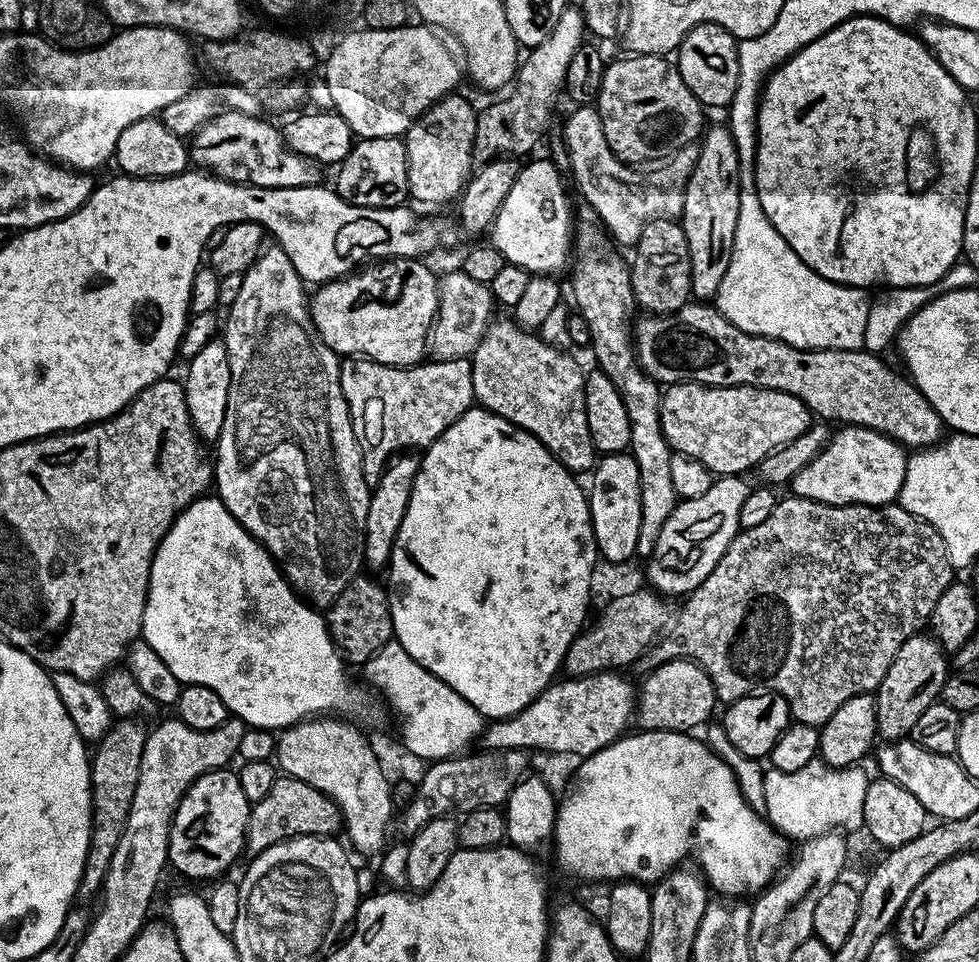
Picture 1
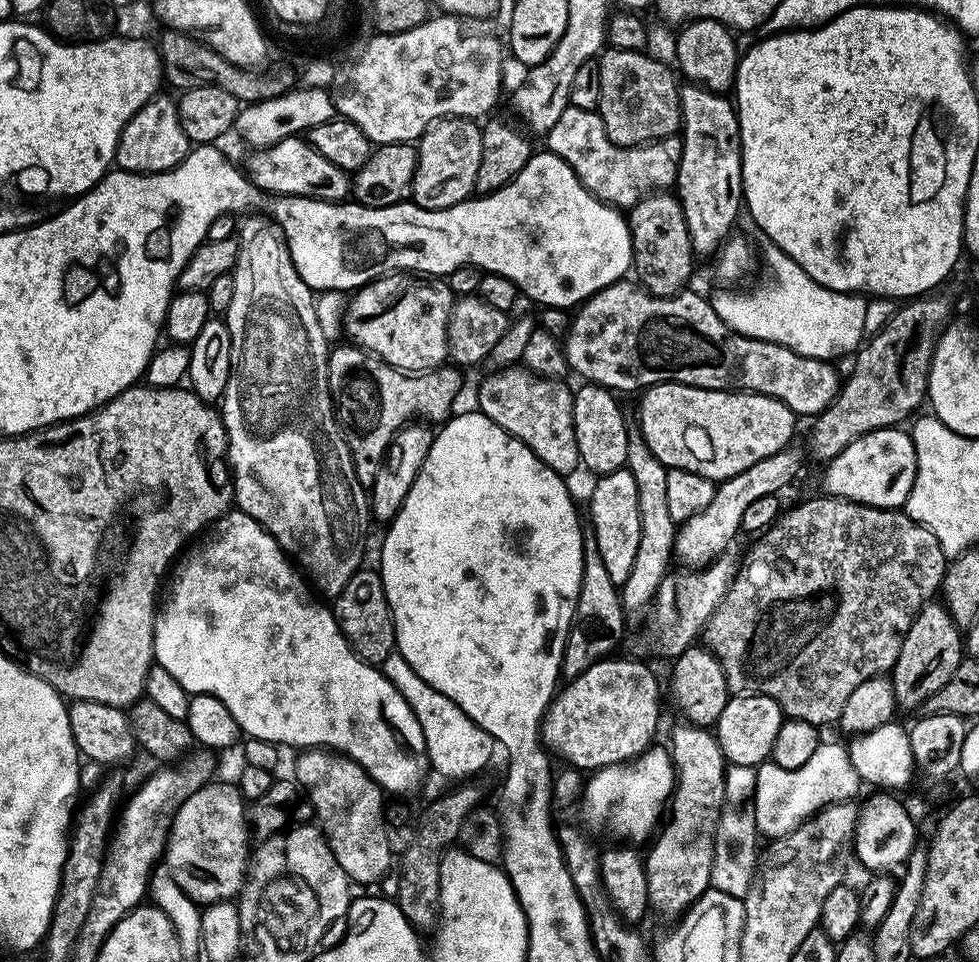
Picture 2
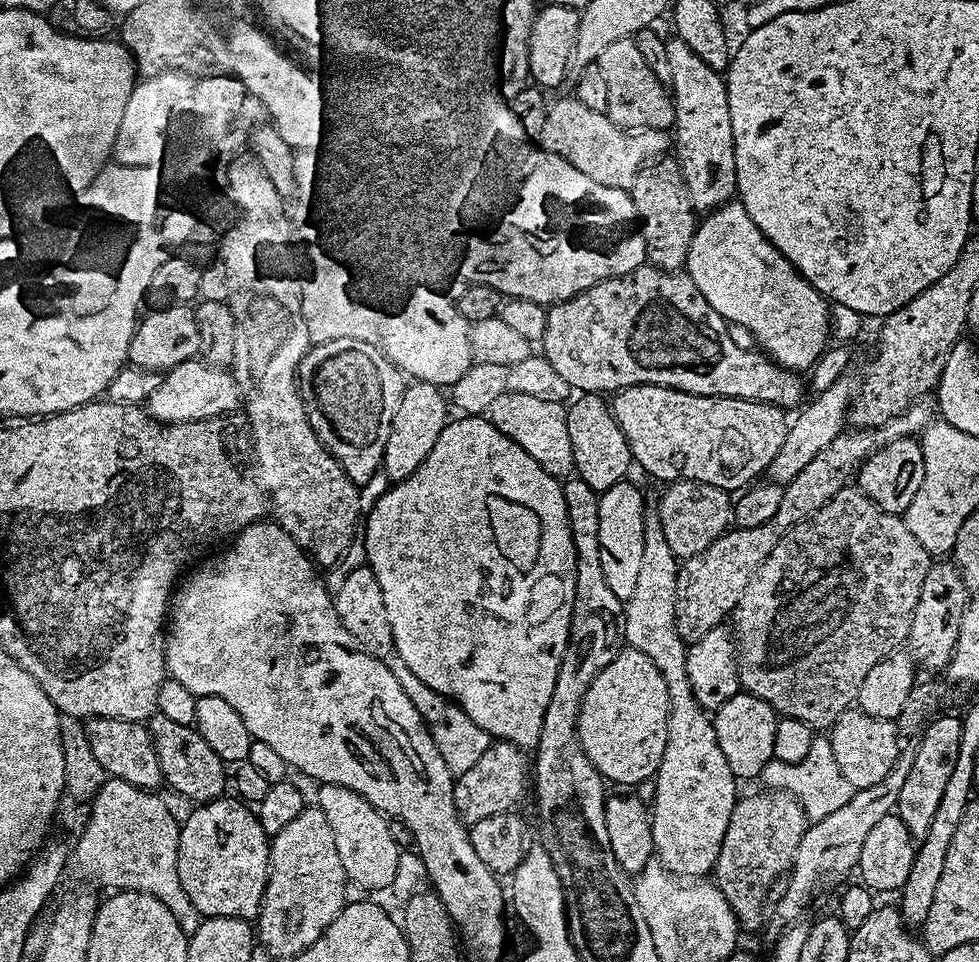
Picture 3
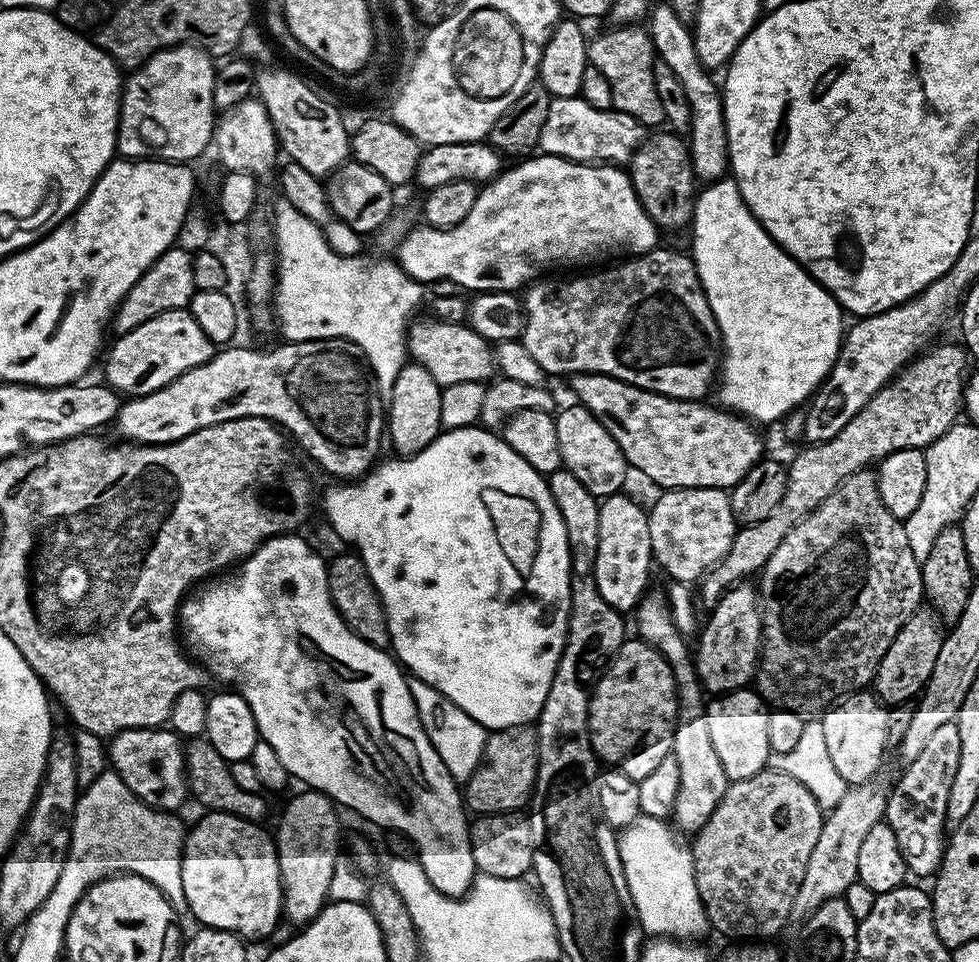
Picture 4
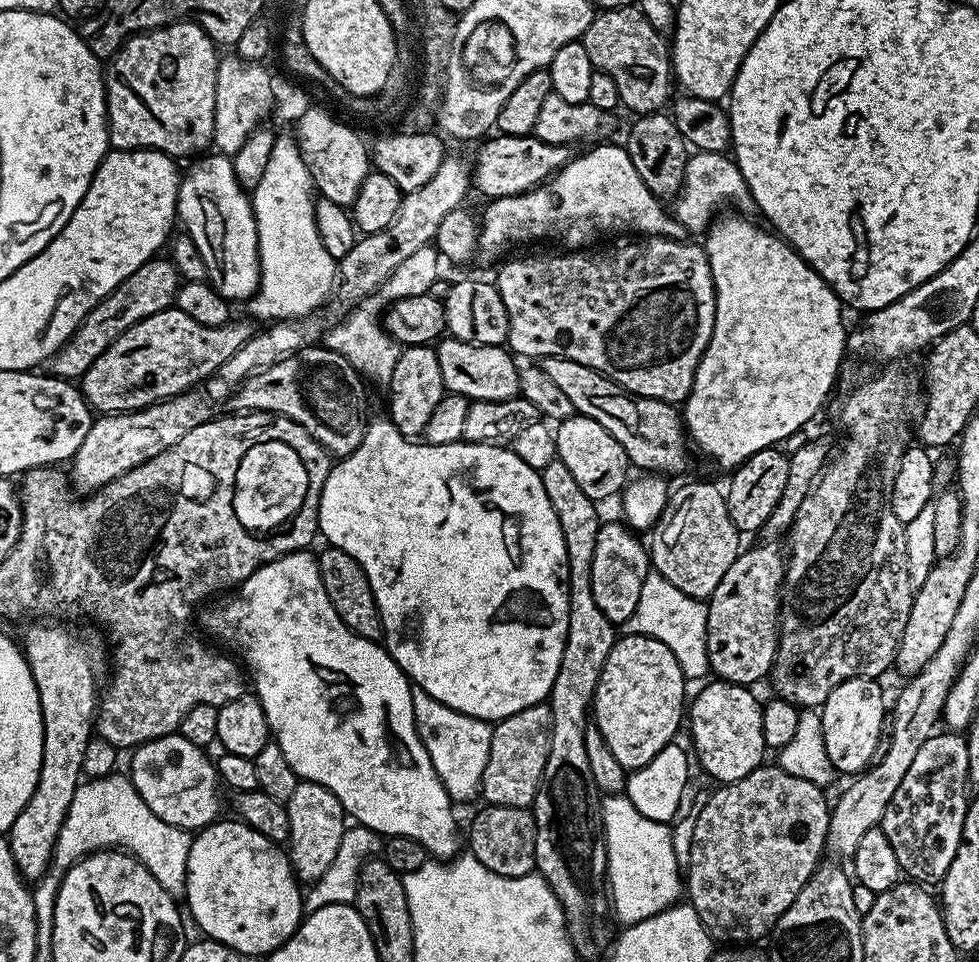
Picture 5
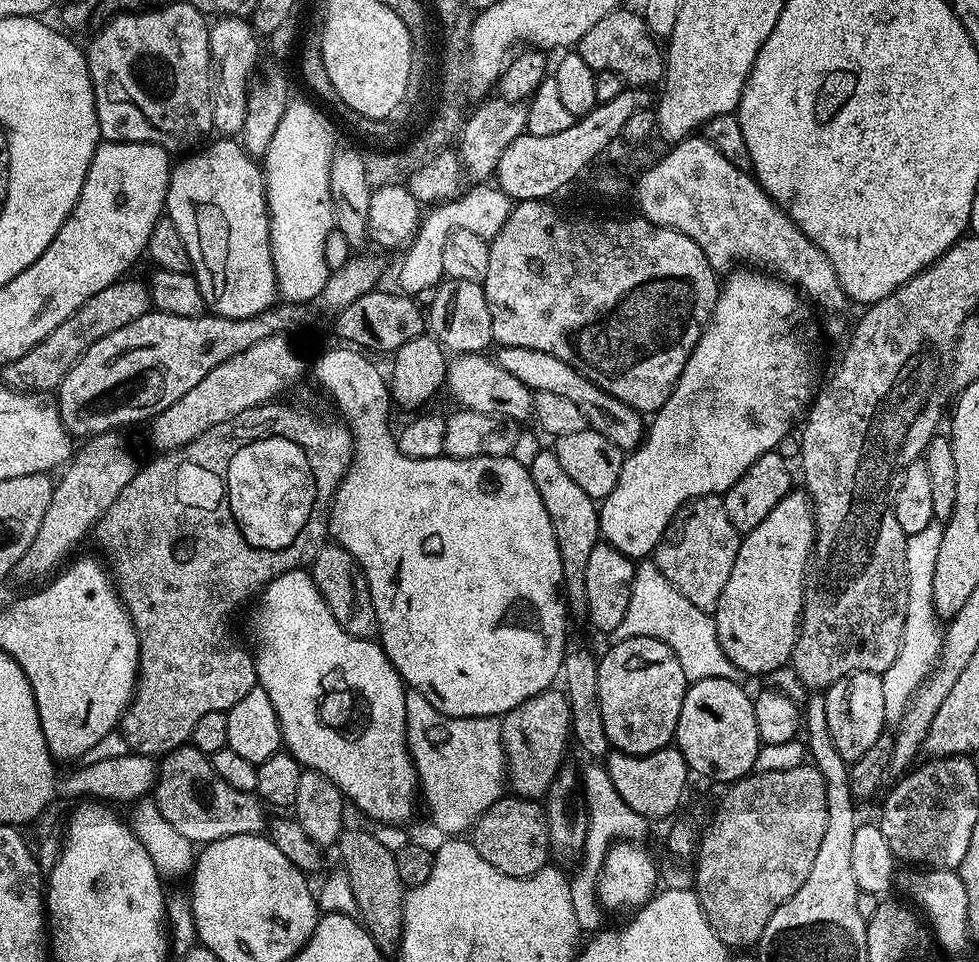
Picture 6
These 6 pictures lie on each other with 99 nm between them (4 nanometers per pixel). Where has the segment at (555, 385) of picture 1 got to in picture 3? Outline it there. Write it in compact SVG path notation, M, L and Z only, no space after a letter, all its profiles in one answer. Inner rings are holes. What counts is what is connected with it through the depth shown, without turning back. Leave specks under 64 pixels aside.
M505 390L494 398L488 407L487 419L506 438L513 440L546 474L557 478L564 478L575 469L574 452L570 446L570 432L568 430L568 414L561 402L550 402L546 398L534 398L534 394L518 394Z

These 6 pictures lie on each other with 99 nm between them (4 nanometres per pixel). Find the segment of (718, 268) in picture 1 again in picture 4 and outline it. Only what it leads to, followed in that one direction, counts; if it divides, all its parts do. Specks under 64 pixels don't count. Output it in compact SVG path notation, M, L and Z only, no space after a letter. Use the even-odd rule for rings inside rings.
M666 2L655 3L646 18L646 27L661 63L670 67L686 91L691 108L691 126L686 133L688 153L697 181L719 180L729 171L728 135L724 124L724 106L721 91L711 78L713 76L698 58L693 31L678 18Z

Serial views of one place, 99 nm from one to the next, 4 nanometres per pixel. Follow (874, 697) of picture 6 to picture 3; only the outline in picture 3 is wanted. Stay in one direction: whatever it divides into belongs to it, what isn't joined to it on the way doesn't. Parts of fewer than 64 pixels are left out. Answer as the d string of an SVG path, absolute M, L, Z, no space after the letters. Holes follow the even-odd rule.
M849 710L841 714L830 729L830 739L838 770L842 770L846 782L850 782L853 790L869 788L882 782L882 778L892 772L894 762L902 751L893 721L874 718L859 710Z

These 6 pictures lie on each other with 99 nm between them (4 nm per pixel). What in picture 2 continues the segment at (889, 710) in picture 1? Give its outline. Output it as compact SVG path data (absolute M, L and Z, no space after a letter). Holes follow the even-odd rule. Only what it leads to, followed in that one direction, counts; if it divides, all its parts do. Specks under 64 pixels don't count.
M929 602L922 605L904 636L896 664L890 673L897 709L919 709L930 698L930 694L942 690L942 686L950 682L950 674L958 670L961 659L962 632L950 618L943 603Z

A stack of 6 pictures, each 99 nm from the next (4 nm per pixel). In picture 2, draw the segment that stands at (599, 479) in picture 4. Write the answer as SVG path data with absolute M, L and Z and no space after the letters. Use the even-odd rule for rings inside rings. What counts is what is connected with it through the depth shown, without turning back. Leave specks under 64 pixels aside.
M584 382L573 391L574 438L578 438L580 463L596 472L597 477L625 467L628 462L628 434L630 425L624 421L624 412L615 395L600 384Z

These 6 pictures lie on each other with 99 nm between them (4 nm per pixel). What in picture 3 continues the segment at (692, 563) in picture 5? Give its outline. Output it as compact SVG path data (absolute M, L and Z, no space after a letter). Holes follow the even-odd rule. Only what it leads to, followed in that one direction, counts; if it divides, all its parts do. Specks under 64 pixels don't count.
M673 480L665 488L668 489L658 501L660 521L666 542L670 542L670 550L674 550L677 558L687 558L706 550L706 546L729 527L733 501L725 489L697 480Z

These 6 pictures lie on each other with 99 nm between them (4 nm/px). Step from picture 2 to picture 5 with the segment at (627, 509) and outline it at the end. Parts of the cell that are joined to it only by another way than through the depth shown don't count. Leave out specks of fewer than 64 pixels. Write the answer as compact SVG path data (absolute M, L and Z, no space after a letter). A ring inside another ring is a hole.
M623 522L617 524L601 523L598 530L598 542L594 542L594 566L592 567L592 589L594 590L594 602L598 602L598 610L610 618L610 622L617 626L623 624L634 614L634 606L638 606L638 594L642 594L642 582L650 571L650 552L639 540L637 533Z

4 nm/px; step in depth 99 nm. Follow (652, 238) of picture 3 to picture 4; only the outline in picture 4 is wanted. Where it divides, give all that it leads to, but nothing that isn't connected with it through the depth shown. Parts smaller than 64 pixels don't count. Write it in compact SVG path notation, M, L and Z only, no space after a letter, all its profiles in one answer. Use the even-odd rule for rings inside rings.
M671 130L653 132L656 133L653 136L652 133L645 135L644 141L637 146L626 171L632 178L638 202L657 228L665 233L676 232L679 228L687 229L696 213L698 195L698 181L688 153L688 141L683 135Z

